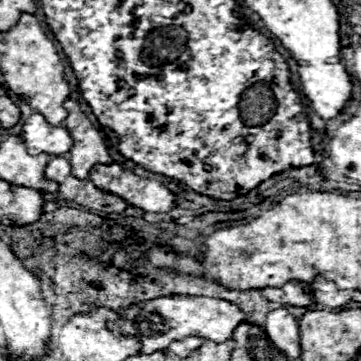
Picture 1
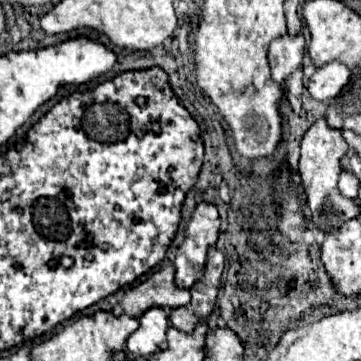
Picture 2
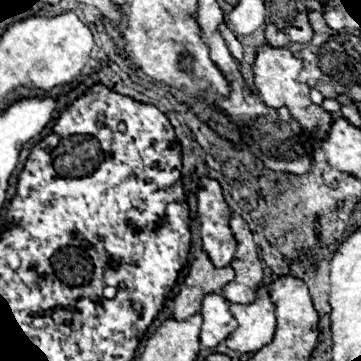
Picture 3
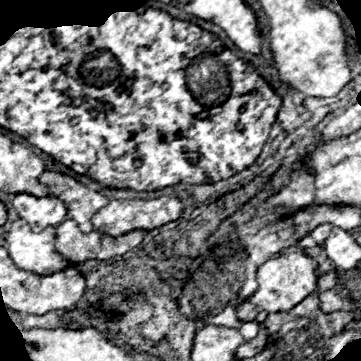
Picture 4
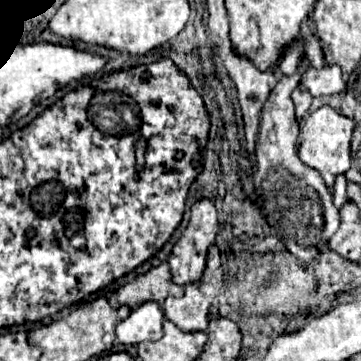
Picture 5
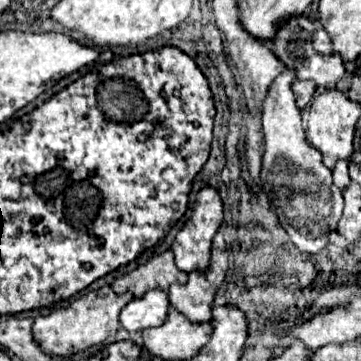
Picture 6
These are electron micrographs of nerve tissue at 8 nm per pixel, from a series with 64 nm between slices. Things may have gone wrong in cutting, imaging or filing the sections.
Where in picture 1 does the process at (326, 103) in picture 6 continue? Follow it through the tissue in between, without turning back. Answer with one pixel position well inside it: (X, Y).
(155, 324)

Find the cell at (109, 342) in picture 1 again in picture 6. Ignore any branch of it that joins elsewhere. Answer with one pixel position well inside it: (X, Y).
(354, 223)

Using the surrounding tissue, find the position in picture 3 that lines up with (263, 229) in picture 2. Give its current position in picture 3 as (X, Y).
(265, 174)

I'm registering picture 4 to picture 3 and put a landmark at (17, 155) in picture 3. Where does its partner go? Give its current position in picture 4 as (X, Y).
(211, 18)

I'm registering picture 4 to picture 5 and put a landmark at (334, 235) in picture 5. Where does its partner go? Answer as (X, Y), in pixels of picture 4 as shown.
(213, 333)

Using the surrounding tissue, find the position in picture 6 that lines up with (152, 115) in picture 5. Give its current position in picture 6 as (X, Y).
(157, 102)

